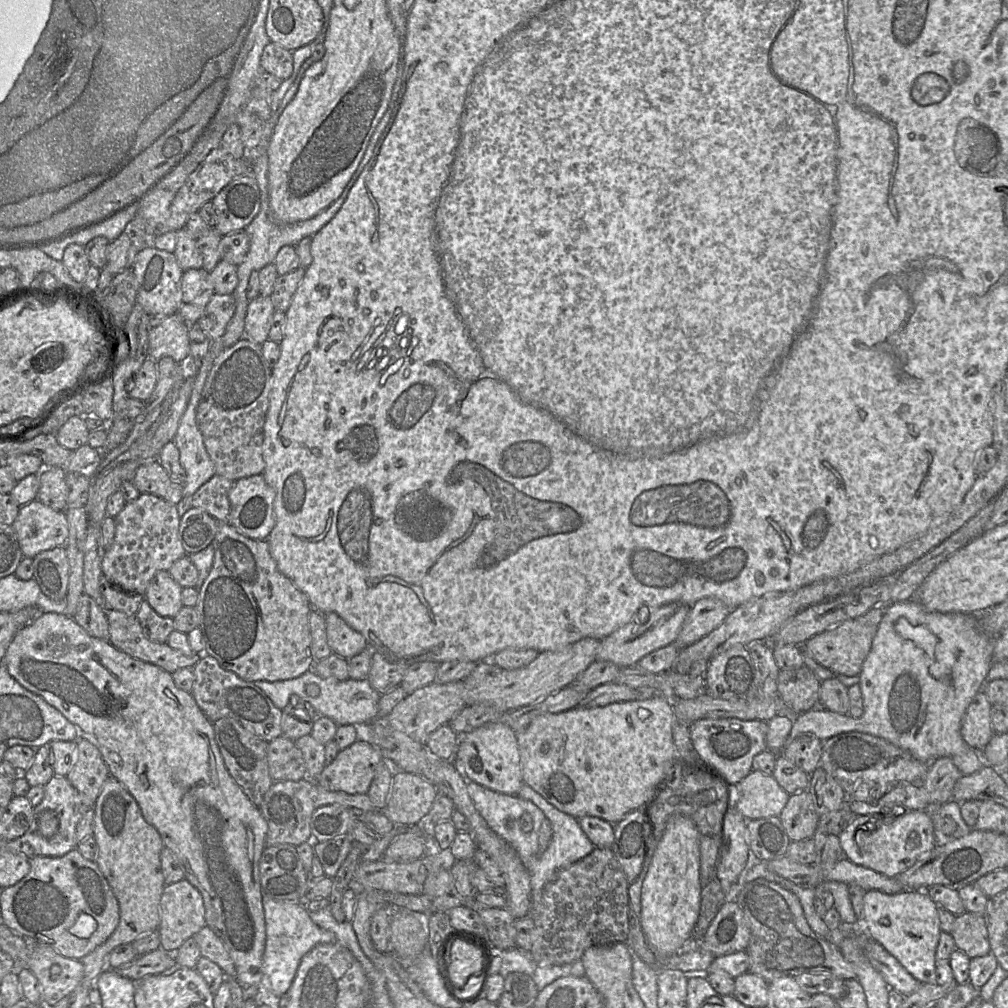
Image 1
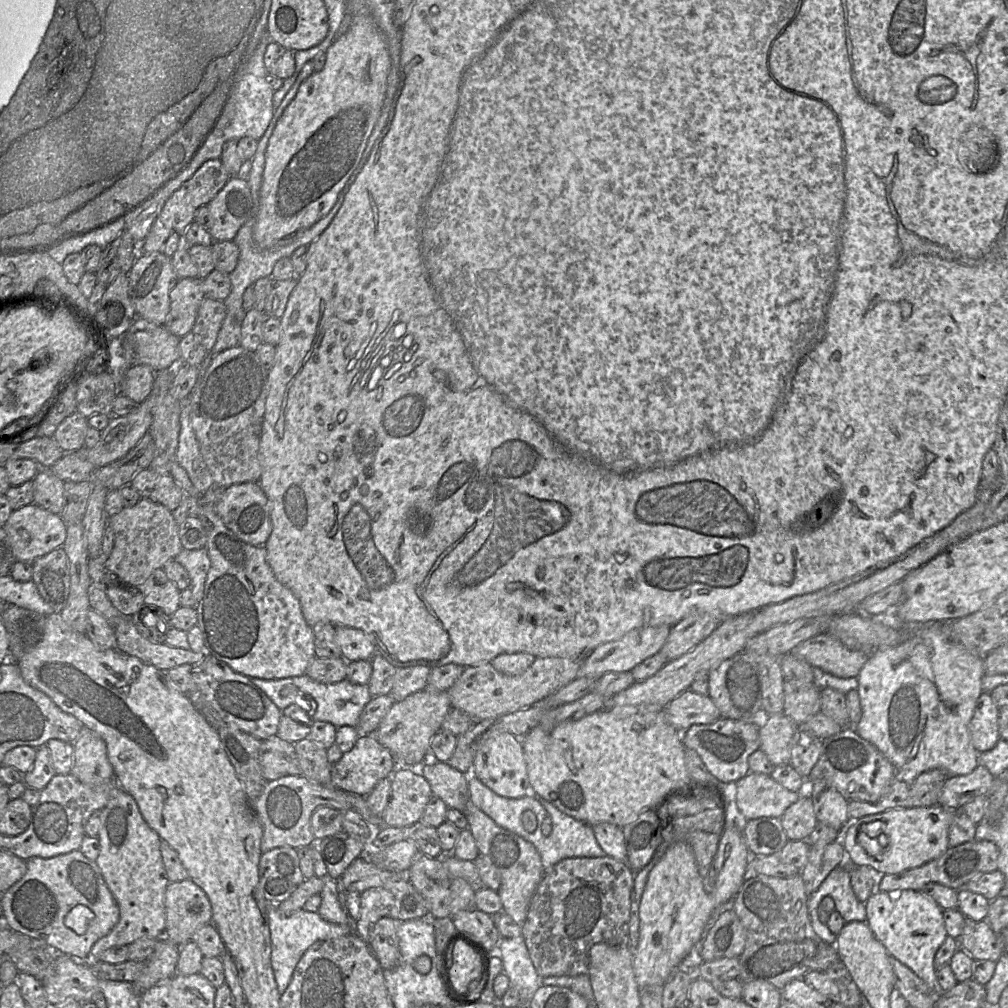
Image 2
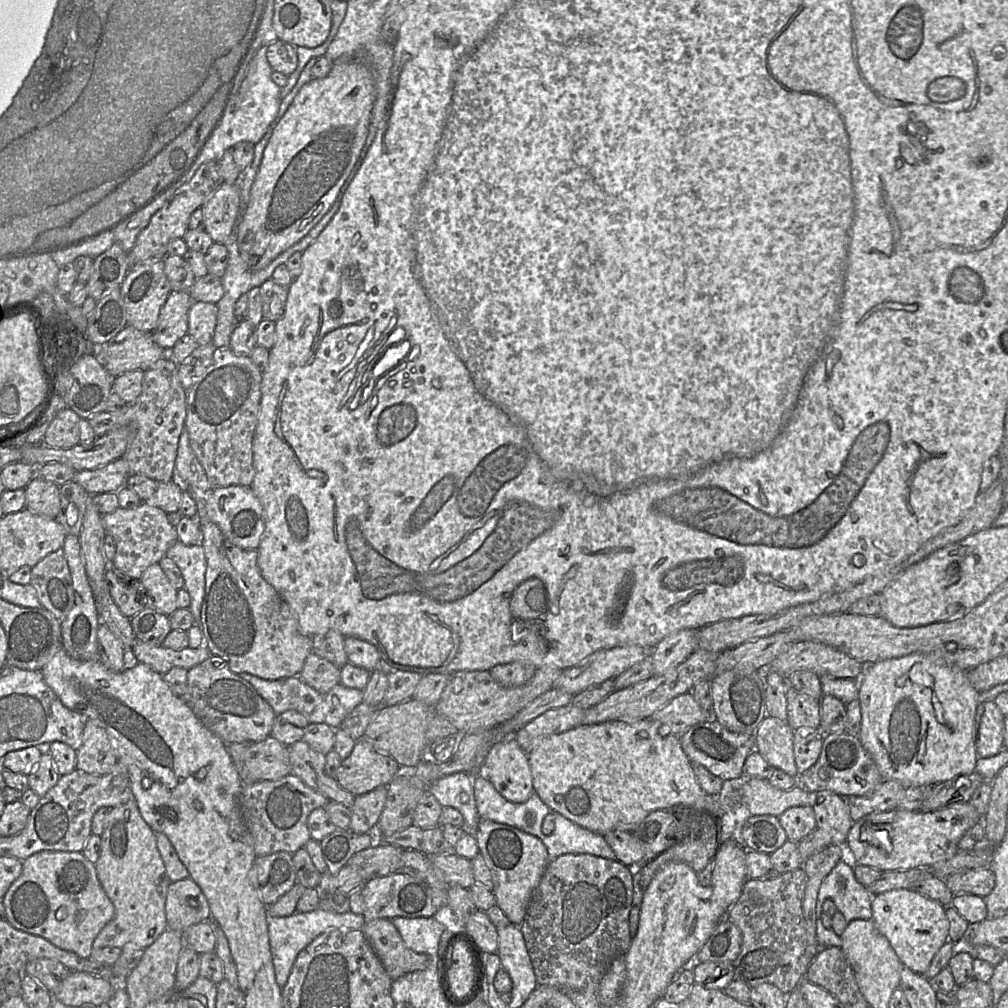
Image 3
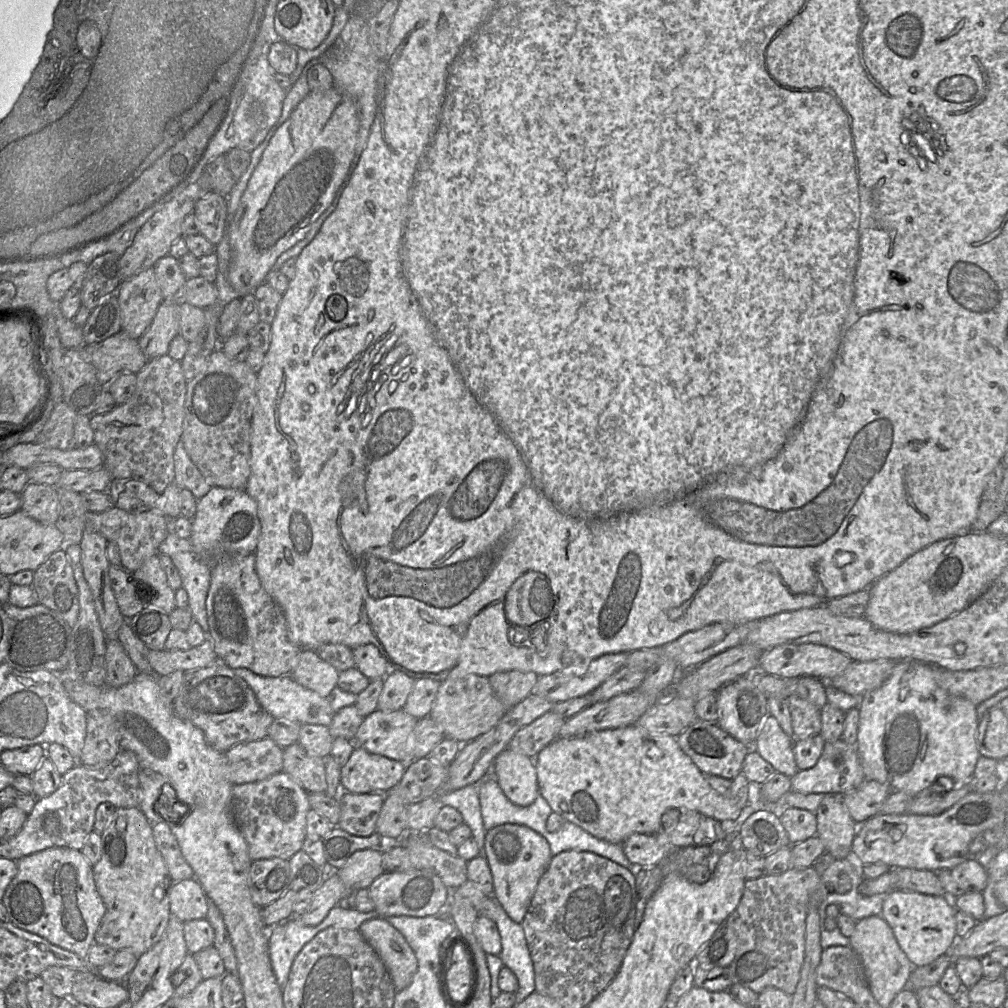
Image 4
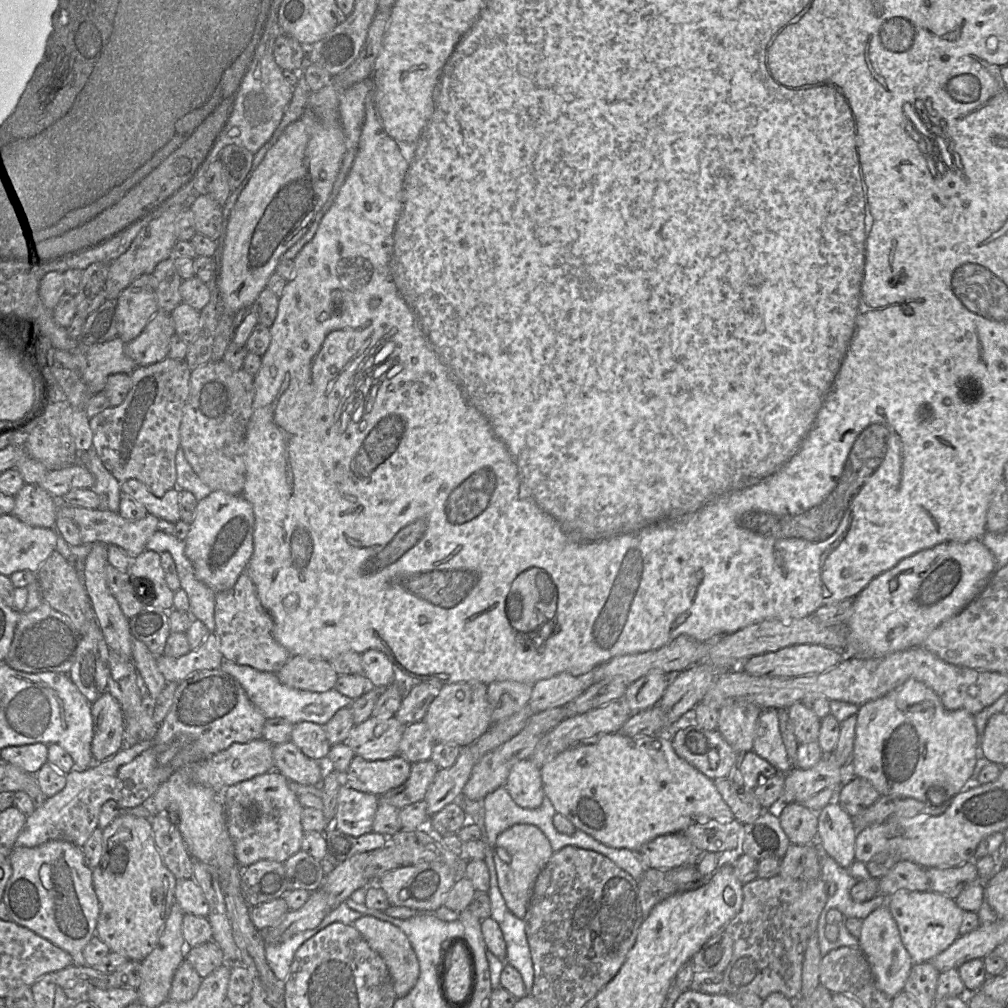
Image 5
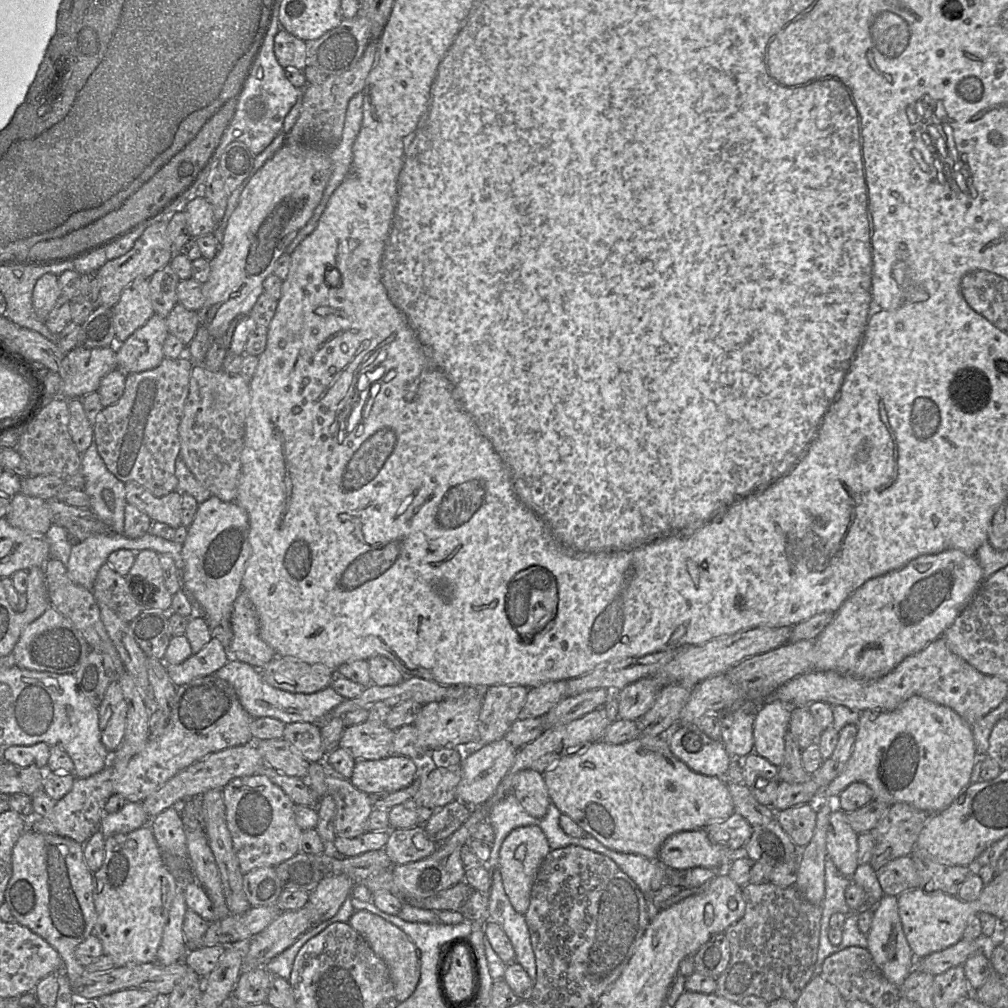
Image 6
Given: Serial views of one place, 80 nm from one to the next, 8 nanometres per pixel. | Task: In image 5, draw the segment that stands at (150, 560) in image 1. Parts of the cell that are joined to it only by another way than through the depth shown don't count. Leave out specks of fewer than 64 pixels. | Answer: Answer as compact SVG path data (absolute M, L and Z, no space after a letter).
M58 501L58 513L71 518L80 530L82 543L101 542L121 548L133 560L145 549L150 537L157 531L159 518L147 514L143 519L130 521L119 512L110 510L87 509L78 506L67 506Z

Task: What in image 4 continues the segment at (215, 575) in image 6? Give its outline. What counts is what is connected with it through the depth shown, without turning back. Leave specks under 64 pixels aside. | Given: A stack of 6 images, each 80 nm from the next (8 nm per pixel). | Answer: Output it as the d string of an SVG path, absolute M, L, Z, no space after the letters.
M212 487L211 490L201 499L198 500L197 503L197 511L192 519L192 532L191 536L188 539L193 546L194 552L205 559L212 558L214 561L214 555L248 555L254 553L257 548L259 536L261 532L261 523L258 517L257 511L257 503L253 498L251 498L245 490L242 489L229 489L229 488L222 488L222 487Z

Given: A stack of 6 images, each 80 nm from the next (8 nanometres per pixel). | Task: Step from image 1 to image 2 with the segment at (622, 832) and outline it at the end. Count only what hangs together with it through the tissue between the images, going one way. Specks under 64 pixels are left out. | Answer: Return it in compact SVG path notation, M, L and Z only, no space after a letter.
M652 808L645 810L635 821L622 827L627 849L626 863L635 873L640 871L651 860L656 849L662 842L662 829L660 818L657 814L659 809L660 808Z

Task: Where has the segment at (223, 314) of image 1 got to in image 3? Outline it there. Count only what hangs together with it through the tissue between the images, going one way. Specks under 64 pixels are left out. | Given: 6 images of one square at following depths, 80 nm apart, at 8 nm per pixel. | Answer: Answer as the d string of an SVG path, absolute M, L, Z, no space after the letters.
M194 302L188 312L188 335L198 345L210 344L213 341L218 308L217 304Z

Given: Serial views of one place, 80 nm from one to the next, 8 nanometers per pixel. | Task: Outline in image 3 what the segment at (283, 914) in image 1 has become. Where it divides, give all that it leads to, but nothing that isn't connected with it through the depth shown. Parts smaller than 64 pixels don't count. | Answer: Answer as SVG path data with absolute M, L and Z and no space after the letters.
M320 907L306 913L295 912L286 917L268 916L267 925L269 944L277 984L281 988L285 986L298 954L319 935L328 929L345 928L362 930L365 923L363 915L354 914L351 911L346 913L336 913L330 910L324 910Z

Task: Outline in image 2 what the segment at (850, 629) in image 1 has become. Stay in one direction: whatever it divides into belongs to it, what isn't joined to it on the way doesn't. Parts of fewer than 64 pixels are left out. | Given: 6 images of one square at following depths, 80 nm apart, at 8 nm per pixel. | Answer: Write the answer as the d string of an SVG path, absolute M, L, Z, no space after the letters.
M827 632L801 642L790 653L840 678L857 677L869 659L869 655L847 648Z

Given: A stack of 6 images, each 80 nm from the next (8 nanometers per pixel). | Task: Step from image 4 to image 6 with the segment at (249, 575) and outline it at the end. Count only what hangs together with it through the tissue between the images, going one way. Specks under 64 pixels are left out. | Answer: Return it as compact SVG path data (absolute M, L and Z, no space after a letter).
M243 589L237 595L231 616L233 639L229 659L262 668L276 657L275 651L261 638L257 612Z

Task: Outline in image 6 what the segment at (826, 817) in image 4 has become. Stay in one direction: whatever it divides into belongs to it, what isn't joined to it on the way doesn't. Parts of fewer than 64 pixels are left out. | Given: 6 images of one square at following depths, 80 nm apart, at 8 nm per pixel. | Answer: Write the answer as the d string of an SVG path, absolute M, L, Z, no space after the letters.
M834 807L829 816L826 850L839 872L848 878L852 878L858 867L857 839L858 834L848 823L846 813Z

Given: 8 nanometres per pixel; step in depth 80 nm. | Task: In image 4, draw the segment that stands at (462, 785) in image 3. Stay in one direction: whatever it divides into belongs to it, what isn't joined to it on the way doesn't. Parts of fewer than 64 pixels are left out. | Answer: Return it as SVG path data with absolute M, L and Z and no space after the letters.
M470 784L457 790L440 793L437 799L442 806L452 806L461 813L463 823L470 827L472 837L477 842L482 854L486 829L481 814L478 785Z

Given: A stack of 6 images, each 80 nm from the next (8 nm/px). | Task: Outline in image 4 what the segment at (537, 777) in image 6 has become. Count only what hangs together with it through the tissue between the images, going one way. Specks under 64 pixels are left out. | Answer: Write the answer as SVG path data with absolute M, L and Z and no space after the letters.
M504 749L494 759L492 776L506 797L519 806L529 806L539 793L534 758Z

